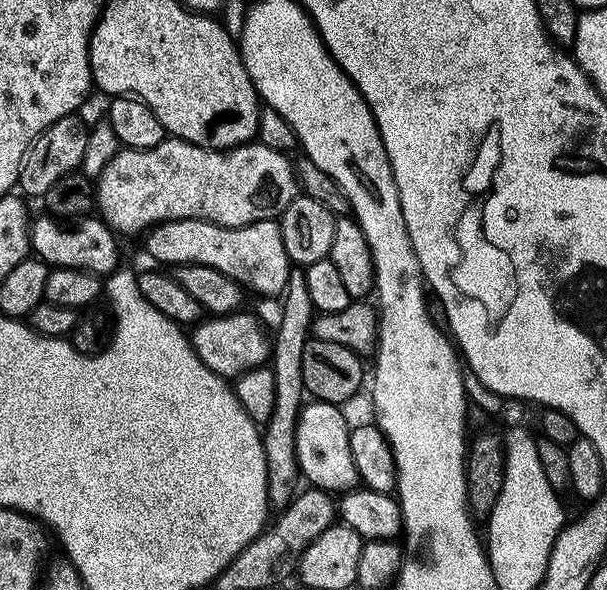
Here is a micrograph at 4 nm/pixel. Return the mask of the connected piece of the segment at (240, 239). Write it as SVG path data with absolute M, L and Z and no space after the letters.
M176 219L170 223L158 223L144 236L144 239L146 253L161 263L207 265L211 269L219 269L219 273L231 277L236 283L241 284L242 288L249 290L250 287L251 290L258 291L261 295L279 294L280 296L286 290L284 287L289 283L291 264L287 257L287 249L283 249L283 233L277 219L264 219L246 227L224 227L202 219Z

